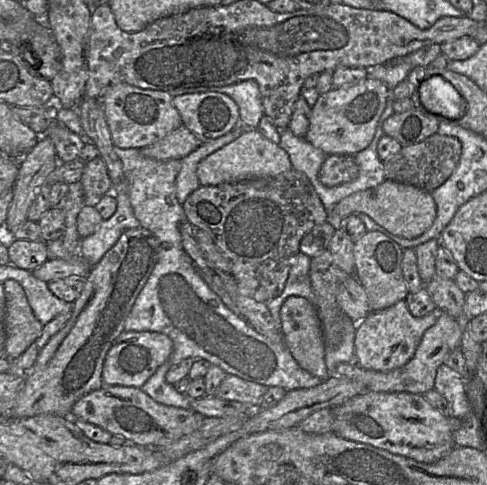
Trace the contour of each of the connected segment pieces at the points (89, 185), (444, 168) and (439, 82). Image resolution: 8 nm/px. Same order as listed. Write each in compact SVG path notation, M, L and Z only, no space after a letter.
M97 156L86 163L80 181L86 201L89 203L94 203L103 195L112 192L113 183L109 178L106 164L101 156Z
M435 133L419 143L403 146L397 154L384 160L384 174L386 179L432 192L451 176L459 162L460 155L461 143L456 137Z
M430 75L421 83L419 99L429 113L449 120L457 120L466 112L464 98L440 75Z

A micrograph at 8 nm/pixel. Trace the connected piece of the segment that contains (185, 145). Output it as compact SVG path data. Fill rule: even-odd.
M184 125L154 144L141 148L143 156L159 161L181 160L203 142Z

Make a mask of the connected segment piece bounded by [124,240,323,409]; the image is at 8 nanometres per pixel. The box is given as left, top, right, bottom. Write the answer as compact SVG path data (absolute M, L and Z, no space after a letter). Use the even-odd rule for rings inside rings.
M181 240L178 247L160 242L157 263L125 320L124 331L159 332L172 340L173 351L171 355L140 388L154 401L163 405L183 409L190 408L191 399L186 394L177 392L174 385L165 379L171 365L183 359L202 358L220 367L226 374L236 375L244 380L253 381L266 387L281 387L286 391L312 388L323 382L322 379L312 375L297 364L283 339L282 342L272 341L259 334L241 315L231 311L207 285L192 259L184 251Z

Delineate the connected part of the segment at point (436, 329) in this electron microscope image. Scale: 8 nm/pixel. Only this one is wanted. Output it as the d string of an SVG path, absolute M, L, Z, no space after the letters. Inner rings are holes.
M438 311L436 323L424 332L415 354L403 366L391 371L379 372L363 369L354 362L340 363L332 374L362 383L365 391L409 392L423 395L433 389L437 369L443 364L448 353L460 348L461 336L460 326L455 319L445 312Z

